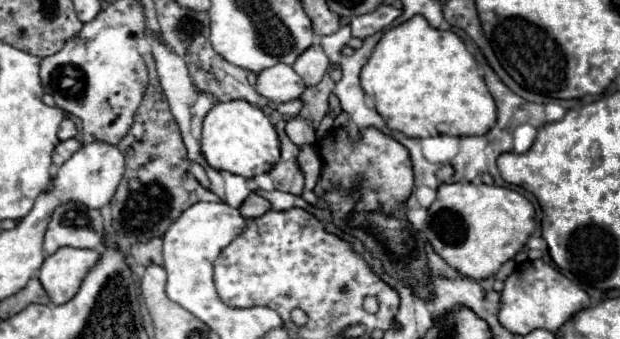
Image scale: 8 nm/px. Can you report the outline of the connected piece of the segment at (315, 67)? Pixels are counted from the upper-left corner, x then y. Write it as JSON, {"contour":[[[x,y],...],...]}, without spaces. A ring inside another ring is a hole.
{"contour":[[[313,44],[311,48],[307,48],[307,52],[299,56],[299,60],[295,60],[293,70],[303,78],[307,86],[317,86],[325,76],[325,72],[329,70],[329,60],[321,50],[321,46]]]}

